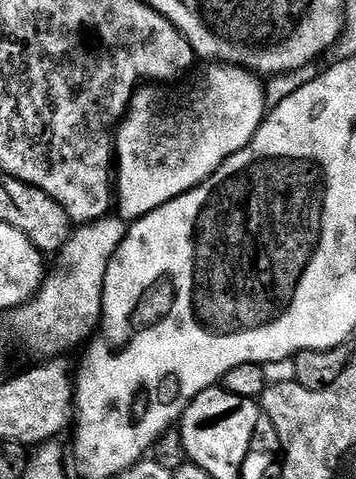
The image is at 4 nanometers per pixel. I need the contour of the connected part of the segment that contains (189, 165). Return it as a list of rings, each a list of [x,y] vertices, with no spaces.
[[[215,66],[207,72],[203,88],[191,96],[187,108],[175,108],[172,112],[162,112],[155,103],[159,96],[154,87],[147,86],[136,91],[127,115],[123,117],[115,134],[115,164],[117,165],[117,212],[123,220],[134,222],[150,212],[156,212],[170,200],[176,200],[191,188],[198,188],[204,180],[222,166],[233,154],[237,154],[255,137],[255,131],[263,125],[265,107],[263,100],[255,96],[251,104],[235,100],[235,88],[231,85],[232,69]]]

